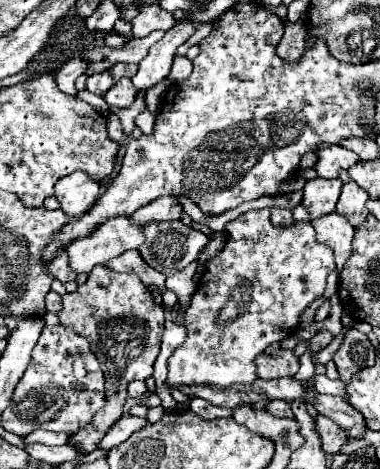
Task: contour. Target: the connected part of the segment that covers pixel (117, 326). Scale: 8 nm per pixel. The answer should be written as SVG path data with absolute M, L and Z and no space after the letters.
M98 265L88 273L86 283L80 285L78 291L62 297L62 311L58 317L64 327L74 329L90 341L106 375L104 409L94 415L90 425L70 437L72 443L78 443L86 453L92 453L102 435L106 435L106 431L122 417L122 405L128 399L126 383L132 379L148 379L152 375L152 365L158 357L164 331L164 307L154 301L148 287L136 275L116 273L106 265Z

